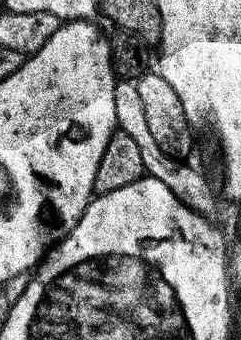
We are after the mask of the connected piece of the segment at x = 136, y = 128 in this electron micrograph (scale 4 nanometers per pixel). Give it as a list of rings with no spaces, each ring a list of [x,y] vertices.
[[[119,79],[115,82],[115,91],[113,101],[117,103],[117,115],[115,124],[118,132],[130,135],[137,142],[137,148],[141,151],[141,163],[146,176],[157,179],[177,195],[181,203],[185,203],[194,213],[211,215],[215,209],[215,195],[211,191],[211,185],[207,182],[207,177],[203,173],[198,173],[191,163],[184,163],[182,160],[170,157],[161,151],[156,140],[153,139],[152,131],[148,128],[148,117],[144,112],[144,102],[140,98],[140,92],[137,91],[135,81],[131,79]]]

